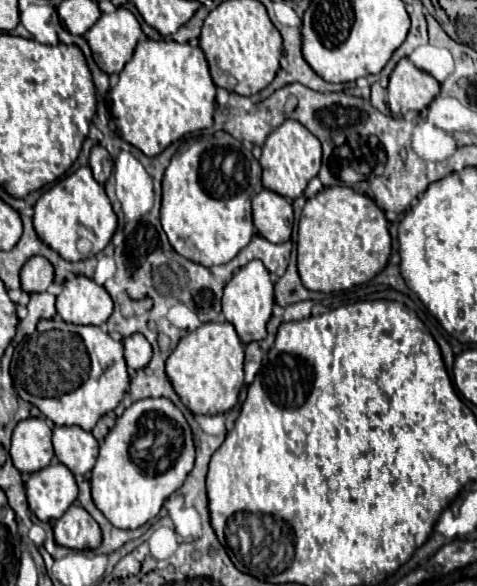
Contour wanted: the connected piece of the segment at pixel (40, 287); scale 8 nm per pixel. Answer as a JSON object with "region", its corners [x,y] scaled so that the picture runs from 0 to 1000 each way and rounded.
{"region":[[[67,437],[63,444],[55,444],[55,451],[46,454],[42,464],[42,485],[46,495],[59,502],[84,502],[96,498],[101,488],[113,478],[113,457],[109,451],[88,440],[88,437]]]}

